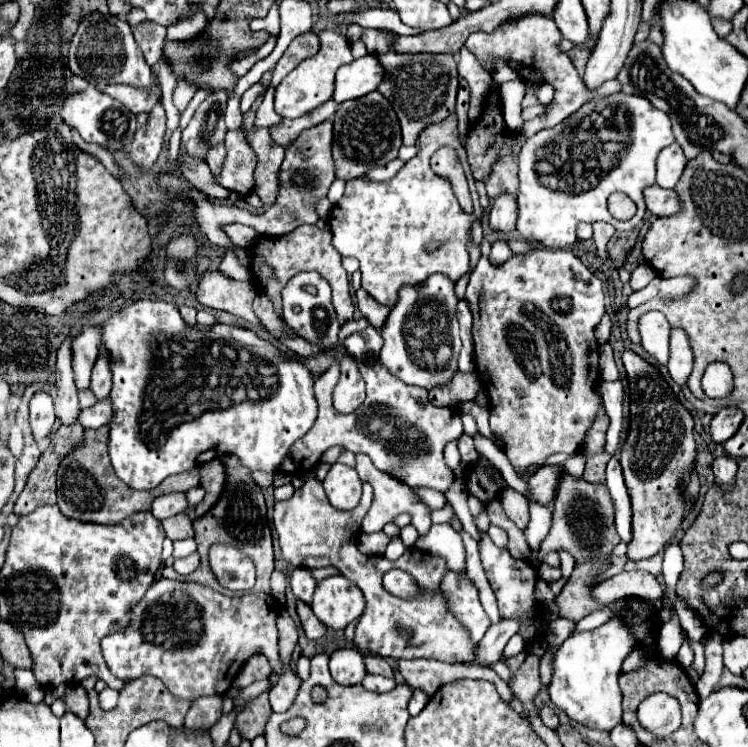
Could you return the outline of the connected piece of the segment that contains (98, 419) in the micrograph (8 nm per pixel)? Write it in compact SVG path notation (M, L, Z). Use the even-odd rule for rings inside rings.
M104 399L104 401L96 403L94 407L82 409L78 421L84 429L98 429L98 427L106 425L110 417L112 417L112 405L110 405L110 399Z

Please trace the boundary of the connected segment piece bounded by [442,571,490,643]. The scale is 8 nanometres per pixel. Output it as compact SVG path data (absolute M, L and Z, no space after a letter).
M446 573L442 581L442 589L448 595L448 607L454 617L470 631L474 643L478 643L490 627L490 617L484 613L482 603L478 599L478 589L468 577Z

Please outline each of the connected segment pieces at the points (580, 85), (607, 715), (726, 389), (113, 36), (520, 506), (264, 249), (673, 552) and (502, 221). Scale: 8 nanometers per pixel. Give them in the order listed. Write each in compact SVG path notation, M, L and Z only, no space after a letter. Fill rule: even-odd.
M528 13L528 15L522 15L522 17L508 19L506 23L502 23L500 27L496 27L496 31L492 31L492 33L472 33L466 39L466 43L464 43L466 49L472 55L476 55L476 59L480 61L480 65L490 75L494 75L494 71L490 69L492 59L504 59L504 63L510 69L514 69L520 75L522 81L534 83L536 77L542 77L544 83L550 83L554 87L554 99L546 107L546 113L538 115L532 121L524 122L522 134L526 138L531 137L540 130L562 123L568 115L572 115L574 111L578 111L578 107L584 105L588 99L592 99L596 95L604 97L604 95L612 95L612 93L620 91L618 81L608 81L602 87L598 87L596 91L588 91L586 85L584 85L584 81L582 81L582 77L574 69L570 57L564 51L560 51L560 47L558 47L560 41L562 41L562 35L560 35L556 23L552 23L552 17L540 15L540 13Z
M610 619L594 631L574 633L554 651L554 677L550 683L552 703L586 727L612 731L622 721L618 675L626 653L630 653L634 645L632 629L622 619Z
M712 363L702 377L702 389L712 399L726 397L732 391L732 371L730 371L730 367L724 365L724 363Z
M90 13L80 21L78 31L72 37L70 53L68 53L68 67L72 73L80 75L88 83L104 89L108 83L128 83L134 87L150 87L154 73L150 71L138 43L132 37L132 27L128 21L116 15L100 15Z
M506 489L502 493L502 499L500 501L502 501L502 507L504 507L508 519L514 521L520 531L524 531L526 525L528 525L528 521L530 521L528 501L520 493L516 493L514 489Z
M302 225L298 229L294 229L290 235L282 235L282 237L260 237L252 247L250 247L250 259L252 259L252 275L254 275L254 285L258 291L262 291L274 305L274 311L278 315L282 315L282 299L280 299L280 291L282 287L288 283L288 279L292 279L296 273L300 271L316 271L320 273L332 287L332 297L334 297L334 309L338 313L338 317L342 317L344 321L352 321L354 315L354 303L350 297L350 283L348 283L348 273L342 267L342 257L338 255L338 251L332 245L332 235L330 231L320 231L316 225ZM266 263L274 269L274 277L268 281L260 279L260 265Z
M674 539L664 551L664 583L666 583L666 591L670 591L670 595L676 595L674 587L680 577L682 565L684 565L684 557L682 557L682 549L680 549L680 541Z
M498 195L490 211L490 229L500 233L512 233L516 229L516 207L516 195Z

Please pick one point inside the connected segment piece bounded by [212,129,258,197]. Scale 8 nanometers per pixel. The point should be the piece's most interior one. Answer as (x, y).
(237, 174)

